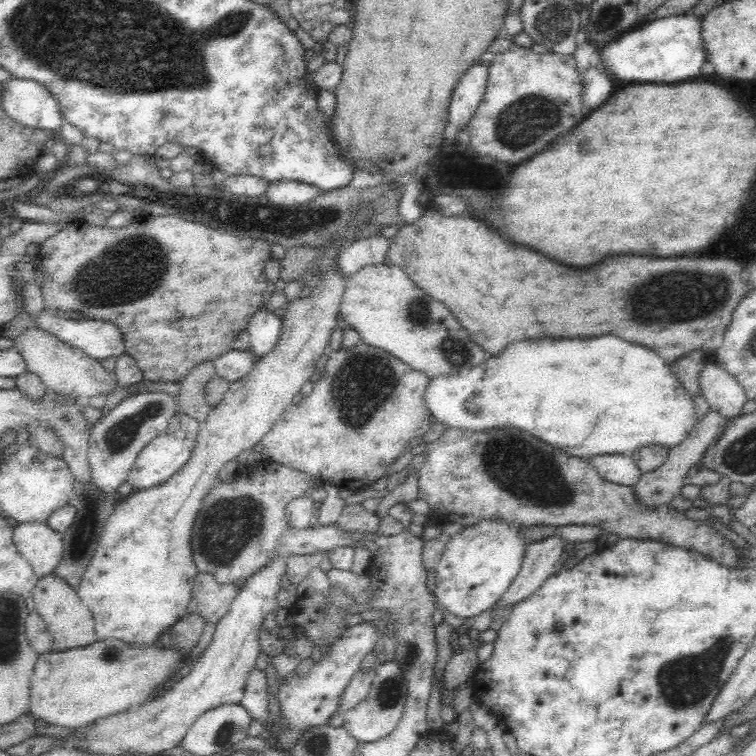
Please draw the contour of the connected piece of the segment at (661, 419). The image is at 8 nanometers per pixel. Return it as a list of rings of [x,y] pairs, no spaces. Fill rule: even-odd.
[[[618,336],[594,338],[524,338],[510,342],[498,356],[472,366],[468,372],[432,377],[424,404],[436,423],[466,433],[498,428],[518,428],[554,448],[578,458],[631,453],[639,446],[674,446],[694,428],[693,397],[676,380],[668,364],[650,348],[620,340]]]

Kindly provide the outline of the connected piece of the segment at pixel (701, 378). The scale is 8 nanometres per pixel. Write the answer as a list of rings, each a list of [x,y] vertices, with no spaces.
[[[705,356],[704,366],[698,373],[698,386],[710,410],[722,417],[737,415],[746,404],[739,382],[709,356]]]

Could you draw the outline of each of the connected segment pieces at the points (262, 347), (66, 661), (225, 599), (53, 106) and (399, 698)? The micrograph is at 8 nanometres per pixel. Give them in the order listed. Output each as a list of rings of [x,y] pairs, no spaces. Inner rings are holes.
[[[265,306],[254,311],[245,328],[251,338],[250,352],[256,358],[262,358],[263,354],[270,352],[270,349],[277,343],[280,329],[281,319],[272,310],[268,310]]]
[[[110,639],[62,652],[43,652],[37,656],[29,678],[27,713],[46,724],[72,728],[107,714],[142,706],[150,698],[153,686],[163,681],[184,658],[175,650],[159,645],[136,648]]]
[[[198,572],[192,579],[190,613],[200,613],[208,624],[216,624],[230,609],[240,593],[236,584],[220,584],[212,574]]]
[[[10,77],[3,88],[5,112],[16,122],[55,133],[63,126],[65,117],[56,97],[40,82]]]
[[[393,660],[378,665],[374,682],[366,699],[356,704],[352,710],[343,712],[344,730],[358,743],[374,742],[388,736],[400,722],[402,710],[406,704],[406,692],[399,666]]]

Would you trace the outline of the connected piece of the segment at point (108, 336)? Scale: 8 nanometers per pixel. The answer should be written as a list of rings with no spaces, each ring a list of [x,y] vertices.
[[[44,308],[35,314],[34,324],[98,362],[106,358],[119,358],[126,350],[125,334],[110,321],[68,319]]]

